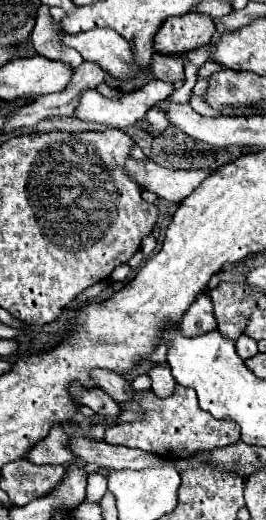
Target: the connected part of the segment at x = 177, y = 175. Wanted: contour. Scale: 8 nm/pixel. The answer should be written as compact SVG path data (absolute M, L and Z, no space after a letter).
M128 158L126 168L142 188L168 202L182 202L202 184L202 180L214 174L214 170L166 170L154 162L142 164L134 158Z

